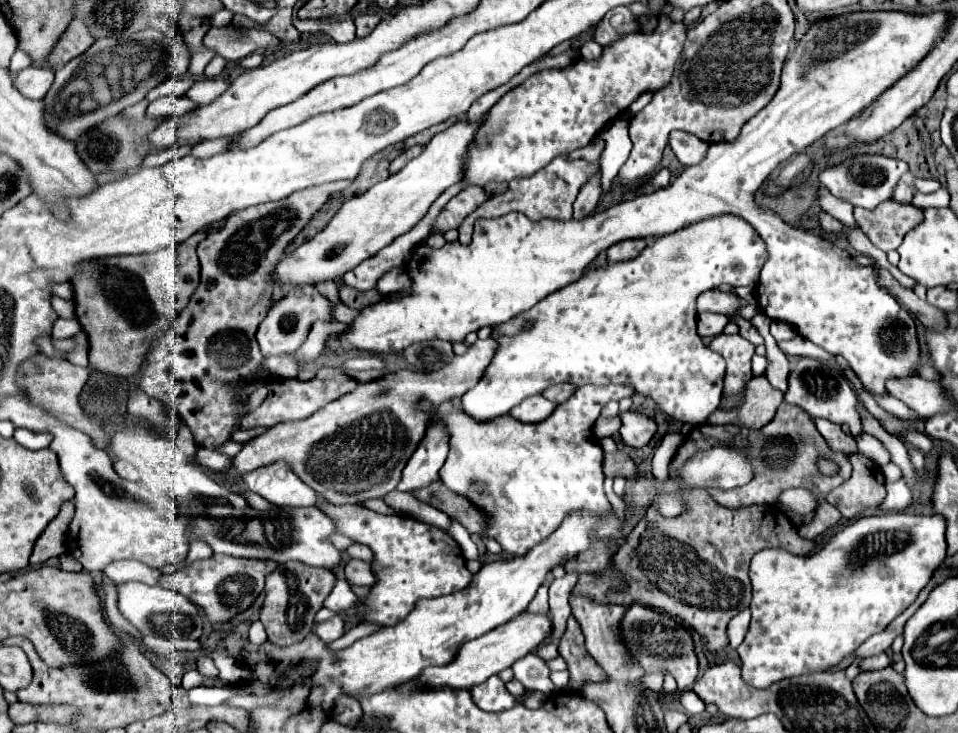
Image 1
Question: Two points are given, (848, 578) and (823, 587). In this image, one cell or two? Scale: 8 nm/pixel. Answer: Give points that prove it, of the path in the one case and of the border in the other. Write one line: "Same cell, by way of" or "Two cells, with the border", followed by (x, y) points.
Same cell, by way of (837, 596)

